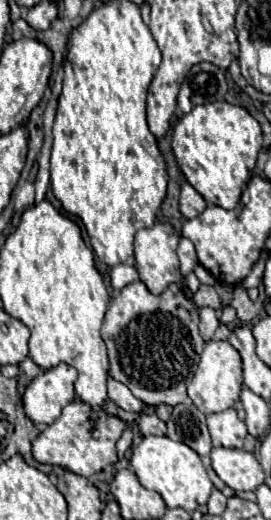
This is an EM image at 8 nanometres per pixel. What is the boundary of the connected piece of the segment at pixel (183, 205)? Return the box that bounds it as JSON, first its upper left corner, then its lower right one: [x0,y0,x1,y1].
[180,183,206,219]

